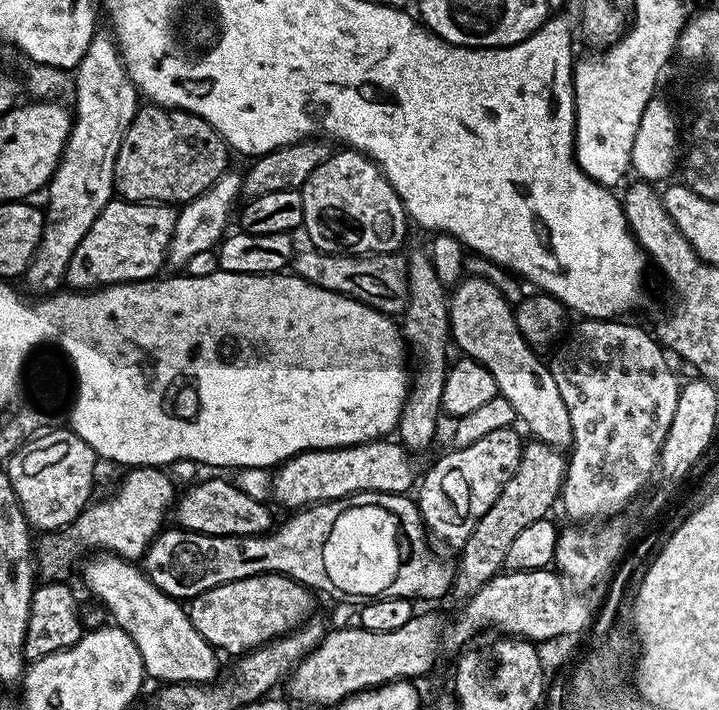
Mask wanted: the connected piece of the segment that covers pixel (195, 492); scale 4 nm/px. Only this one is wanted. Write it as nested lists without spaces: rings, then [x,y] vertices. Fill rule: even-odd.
[[[231,479],[202,480],[193,483],[189,487],[193,488],[185,496],[183,493],[174,505],[175,523],[184,531],[207,536],[262,536],[272,531],[272,512],[265,501],[250,497]]]

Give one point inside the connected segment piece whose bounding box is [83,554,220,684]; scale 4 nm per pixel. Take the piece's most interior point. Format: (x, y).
(172, 651)

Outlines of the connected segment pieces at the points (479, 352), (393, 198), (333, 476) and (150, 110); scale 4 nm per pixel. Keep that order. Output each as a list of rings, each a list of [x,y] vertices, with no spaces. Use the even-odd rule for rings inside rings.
[[[481,277],[464,278],[451,289],[448,302],[449,322],[451,324],[451,339],[461,348],[463,355],[478,361],[494,376],[497,390],[502,400],[505,400],[514,411],[520,415],[520,420],[533,432],[535,439],[552,448],[568,450],[572,448],[572,427],[570,426],[570,410],[566,410],[566,402],[562,402],[562,394],[558,394],[558,386],[554,383],[554,374],[547,363],[539,360],[532,345],[524,341],[524,336],[516,325],[516,313],[513,305],[504,299],[490,282]]]
[[[336,150],[332,157],[306,181],[300,192],[302,210],[304,211],[303,231],[308,231],[308,240],[317,252],[336,252],[336,240],[345,253],[354,256],[371,256],[382,252],[393,254],[401,251],[404,239],[408,236],[409,213],[404,211],[404,203],[398,198],[394,186],[384,177],[380,165],[370,156],[359,150]]]
[[[392,438],[372,440],[349,448],[321,448],[291,456],[271,477],[271,499],[287,510],[299,510],[325,500],[341,500],[359,492],[381,492],[403,496],[413,491],[418,480],[413,457]],[[413,483],[413,484],[412,484]],[[412,488],[412,489],[411,489]]]
[[[144,106],[132,119],[118,152],[114,192],[121,200],[183,206],[229,171],[228,156],[228,145],[201,116],[163,106]]]

